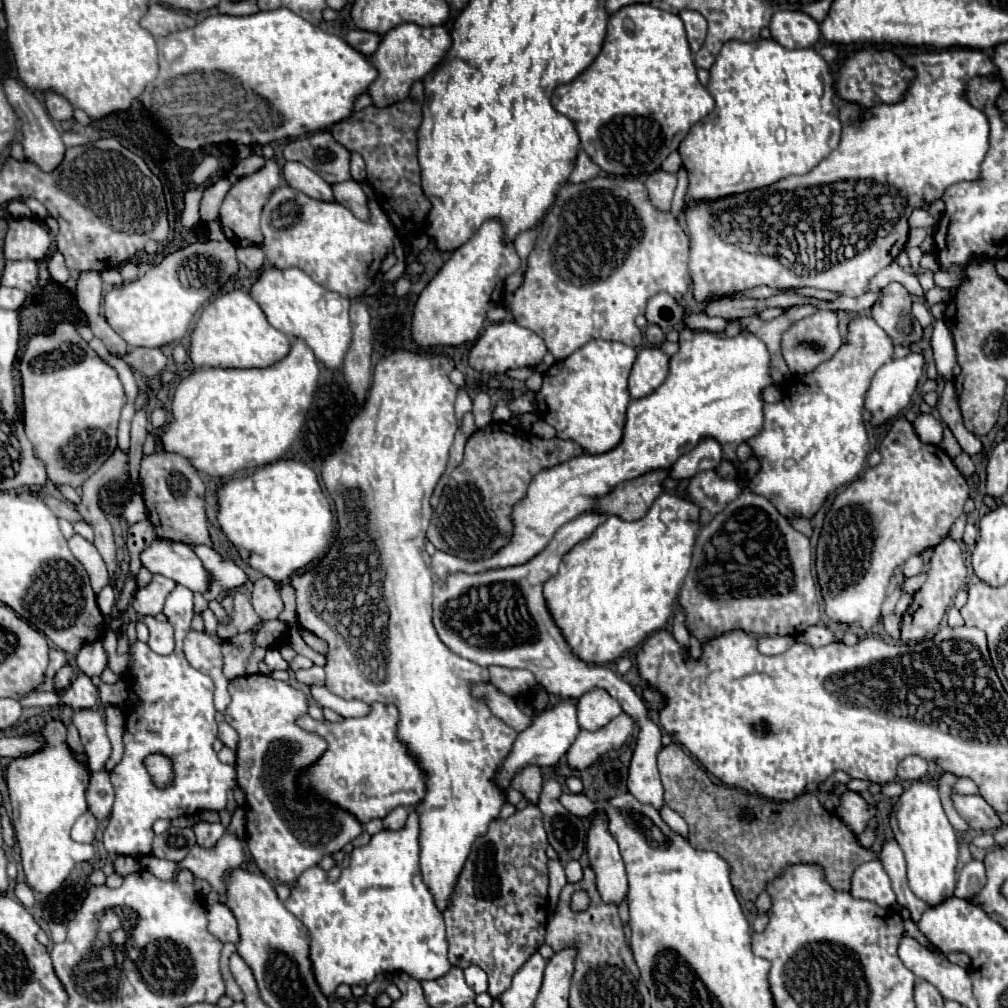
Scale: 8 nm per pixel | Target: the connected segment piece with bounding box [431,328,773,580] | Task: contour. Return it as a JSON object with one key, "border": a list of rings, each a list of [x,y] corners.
{"border":[[[683,328],[679,334],[679,352],[671,356],[669,362],[669,376],[665,382],[657,388],[657,392],[641,398],[641,400],[631,400],[627,408],[627,420],[623,428],[623,438],[621,442],[605,452],[605,454],[581,454],[575,456],[567,462],[561,462],[553,468],[541,470],[539,474],[533,476],[527,494],[523,500],[519,500],[513,510],[511,510],[511,522],[513,522],[513,536],[511,540],[493,556],[483,558],[483,560],[463,560],[459,556],[445,554],[437,550],[433,554],[433,574],[439,580],[445,580],[447,576],[455,572],[485,572],[485,570],[495,570],[495,568],[509,568],[509,566],[519,566],[535,558],[555,536],[555,532],[567,524],[569,520],[577,518],[579,514],[587,512],[593,508],[597,498],[607,496],[617,484],[625,482],[627,478],[637,478],[649,470],[657,468],[671,468],[679,456],[685,452],[691,452],[701,436],[713,436],[719,440],[723,446],[723,456],[727,460],[735,460],[735,450],[741,442],[747,442],[749,438],[757,436],[763,428],[763,400],[761,400],[761,390],[765,386],[773,384],[771,374],[769,374],[769,352],[763,340],[749,332],[739,332],[733,338],[727,336],[715,336],[713,332],[701,332],[701,330],[689,330]]]}

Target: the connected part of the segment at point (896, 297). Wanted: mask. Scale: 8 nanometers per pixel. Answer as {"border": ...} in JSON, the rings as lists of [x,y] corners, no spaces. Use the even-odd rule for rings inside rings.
{"border":[[[891,282],[881,290],[879,300],[871,306],[873,320],[893,338],[895,344],[901,346],[911,346],[923,336],[923,328],[911,314],[911,304],[911,294],[899,282]]]}

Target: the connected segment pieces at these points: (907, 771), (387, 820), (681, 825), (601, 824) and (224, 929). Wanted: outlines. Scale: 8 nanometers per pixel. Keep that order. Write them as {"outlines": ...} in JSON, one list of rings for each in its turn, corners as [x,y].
{"outlines":[[[[907,756],[905,760],[901,760],[897,776],[901,780],[921,780],[927,774],[927,762],[919,756]]],[[[399,806],[399,808],[391,810],[391,812],[383,818],[383,826],[385,826],[385,828],[389,828],[389,830],[401,830],[401,828],[405,826],[407,816],[409,816],[409,808]]],[[[665,808],[663,812],[661,812],[661,818],[667,822],[667,826],[673,830],[673,832],[677,832],[677,834],[681,834],[683,838],[687,838],[687,834],[689,834],[689,830],[687,830],[687,824],[685,824],[685,820],[675,812],[675,810],[671,810],[671,808]]],[[[593,812],[593,816],[591,816],[591,828],[587,832],[587,854],[589,854],[591,866],[593,866],[593,870],[597,874],[597,888],[601,892],[601,898],[605,902],[621,904],[621,900],[627,894],[627,874],[625,874],[625,866],[623,866],[617,842],[611,836],[607,824],[609,824],[609,820],[607,820],[605,812]]],[[[217,902],[209,908],[209,932],[213,932],[221,942],[239,942],[237,932],[237,918],[233,916],[231,908],[223,902]]]]}

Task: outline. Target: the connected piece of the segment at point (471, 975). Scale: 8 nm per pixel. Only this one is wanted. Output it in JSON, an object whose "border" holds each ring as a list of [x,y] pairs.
{"border":[[[479,966],[465,968],[465,980],[475,990],[475,994],[487,992],[487,974]]]}

